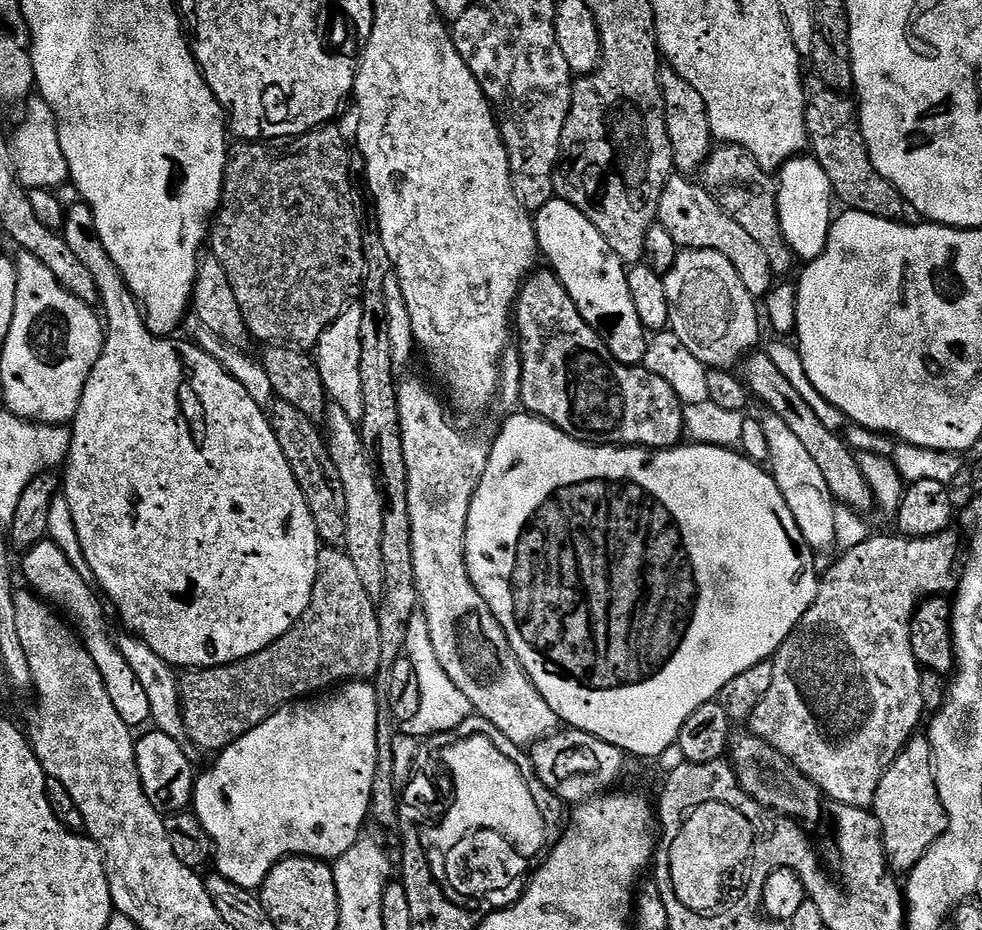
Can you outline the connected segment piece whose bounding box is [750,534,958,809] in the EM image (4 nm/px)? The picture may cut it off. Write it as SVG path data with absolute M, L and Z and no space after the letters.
M893 534L893 536L869 535L868 539L863 540L858 546L847 549L843 553L844 557L834 561L829 566L828 573L823 573L820 589L814 602L808 607L806 614L802 614L802 618L796 623L796 628L782 642L782 646L771 659L774 666L774 678L766 698L762 698L758 710L754 710L750 721L751 735L762 738L771 748L781 752L787 760L791 760L793 766L803 776L817 784L821 793L829 801L832 799L832 802L836 804L871 809L874 798L878 794L878 782L882 782L894 758L898 758L898 754L908 745L909 740L917 735L919 728L916 727L920 724L920 716L925 715L925 710L922 706L922 693L918 691L922 669L920 663L914 658L914 650L910 646L912 616L916 613L916 606L921 600L947 593L947 588L948 591L955 589L958 579L955 544L956 540L952 534L918 538L917 540L899 534Z

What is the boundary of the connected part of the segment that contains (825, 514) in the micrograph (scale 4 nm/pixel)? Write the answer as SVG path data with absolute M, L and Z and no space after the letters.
M765 411L763 415L759 417L759 421L766 434L766 443L770 446L767 467L778 490L782 490L782 498L786 498L786 506L790 506L790 514L794 514L794 522L798 522L798 530L802 530L802 538L806 538L806 542L814 550L820 550L828 543L831 545L834 540L832 527L838 505L830 494L830 486L826 486L822 469L805 450L802 441L787 428L786 422L778 418L778 414Z

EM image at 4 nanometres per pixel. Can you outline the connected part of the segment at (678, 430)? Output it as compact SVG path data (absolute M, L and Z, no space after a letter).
M544 266L533 271L528 279L520 285L520 295L517 296L514 305L514 332L515 335L516 332L520 335L520 344L518 343L520 361L522 362L520 404L523 411L527 412L528 415L537 416L554 426L558 426L558 430L570 434L570 438L580 440L584 444L603 444L622 448L674 448L685 439L682 405L674 394L674 390L670 390L670 382L665 382L663 378L658 378L658 374L654 374L649 368L623 364L614 359L608 347L602 342L600 335L588 325L586 318L582 318L582 314L578 314L578 306L574 306L566 286L562 286L562 282L551 268Z

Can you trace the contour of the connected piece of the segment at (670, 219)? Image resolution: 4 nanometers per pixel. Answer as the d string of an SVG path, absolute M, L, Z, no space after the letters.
M674 174L664 183L658 223L670 230L670 238L674 238L677 249L714 250L730 258L734 270L738 270L738 278L742 278L742 286L750 290L753 298L764 298L774 287L774 273L762 246L758 246L758 242L754 242L754 238L750 238L718 202L714 202L703 183L693 180L684 174Z

